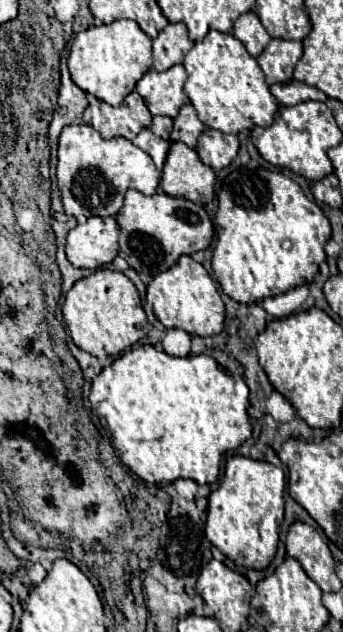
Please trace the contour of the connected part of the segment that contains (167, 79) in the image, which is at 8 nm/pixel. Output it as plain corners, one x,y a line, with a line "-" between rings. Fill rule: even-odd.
181,64
171,66
169,70
163,72
149,70
137,82
137,92
145,100
151,114
175,118
179,108
187,102
187,96
183,92
185,78
187,72

